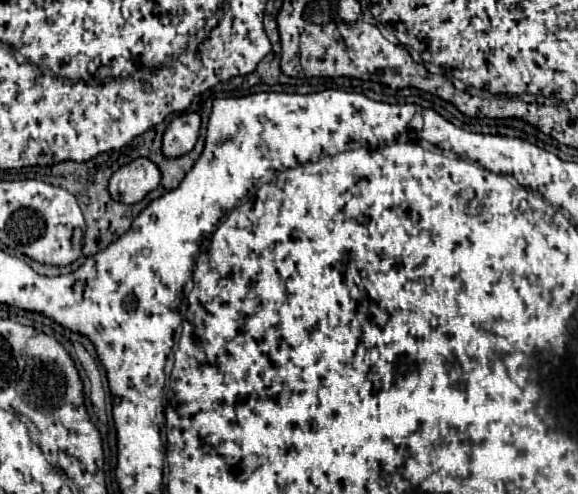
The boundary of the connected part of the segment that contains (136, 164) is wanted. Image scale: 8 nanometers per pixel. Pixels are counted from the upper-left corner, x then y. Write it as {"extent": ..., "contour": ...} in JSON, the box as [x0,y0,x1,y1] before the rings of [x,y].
{"extent":[108,158,160,204],"contour":[[[136,158],[112,174],[108,190],[116,202],[136,204],[158,184],[160,184],[158,166],[148,158]]]}

